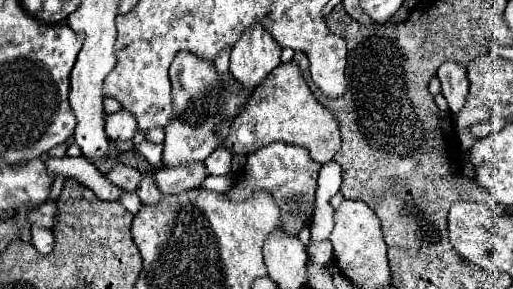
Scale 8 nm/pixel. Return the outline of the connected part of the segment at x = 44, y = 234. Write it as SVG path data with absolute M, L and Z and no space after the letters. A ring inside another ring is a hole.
M33 227L33 229L31 229L31 235L33 235L31 243L35 245L35 249L37 249L39 253L47 255L47 253L53 251L55 235L53 235L51 229L47 229L47 227Z

